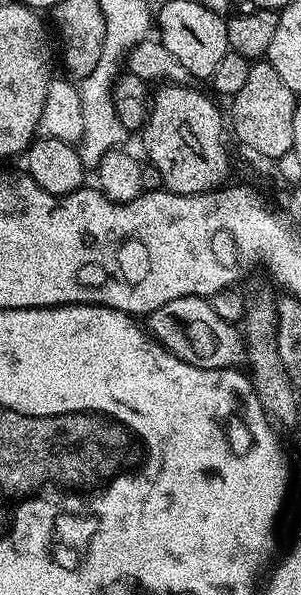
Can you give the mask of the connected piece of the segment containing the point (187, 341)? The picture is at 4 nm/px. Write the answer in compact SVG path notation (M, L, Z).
M179 296L179 300L171 300L147 315L147 329L172 354L187 364L195 364L195 368L237 368L247 354L242 331L234 323L223 320L209 298Z

